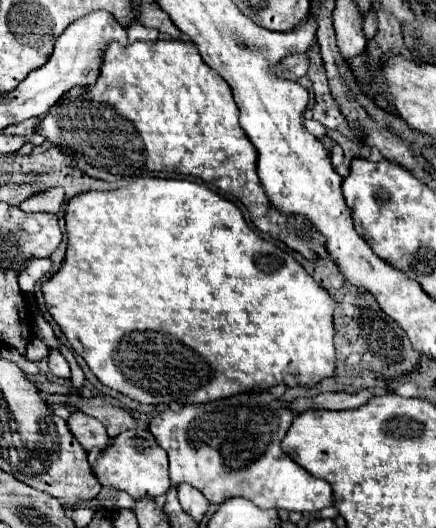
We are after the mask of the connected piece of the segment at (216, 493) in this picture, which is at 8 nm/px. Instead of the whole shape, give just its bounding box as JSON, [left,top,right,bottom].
[150,391,332,511]

